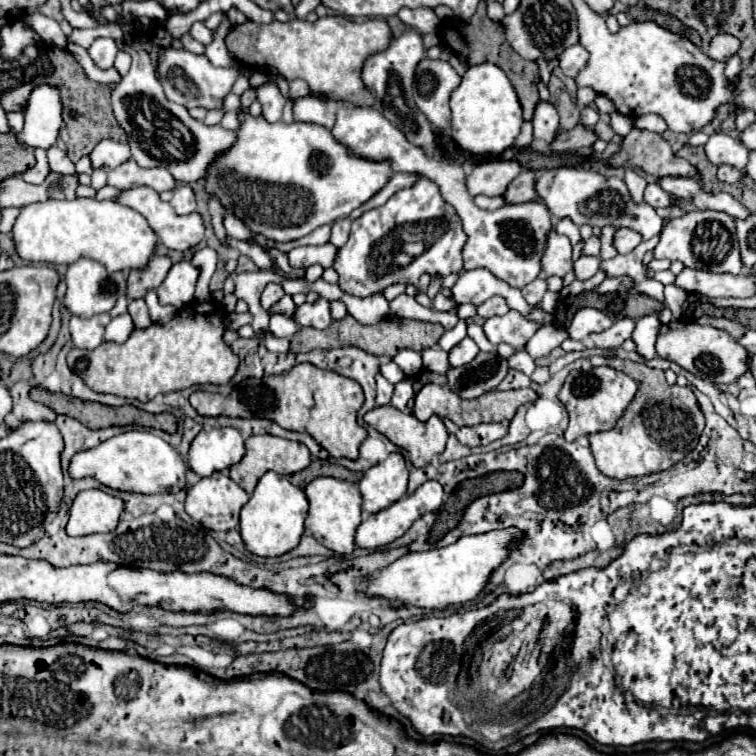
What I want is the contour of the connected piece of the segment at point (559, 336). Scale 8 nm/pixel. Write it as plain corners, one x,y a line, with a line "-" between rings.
553,324
541,326
541,328
535,332
535,336
527,342
525,350
537,360
537,358
547,356
553,348
557,348
557,346
559,346
563,340
567,340
567,338
569,338
569,334
567,334
563,328
557,328
557,326
553,326

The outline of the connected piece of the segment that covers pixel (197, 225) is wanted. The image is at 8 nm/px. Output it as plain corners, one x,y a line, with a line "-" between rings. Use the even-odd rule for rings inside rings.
141,186
141,188
129,188
129,190
123,190
117,198
121,204
137,210
141,216
145,216
145,220
149,222
149,226
155,230
155,234
159,236
159,242
165,244
167,248
171,250
179,250
179,252
185,252
189,248
195,248
203,238
205,238
205,224
203,224
203,218
193,212
189,216
179,216
177,212
173,212
171,204
169,202
161,202
159,200
159,194
147,186

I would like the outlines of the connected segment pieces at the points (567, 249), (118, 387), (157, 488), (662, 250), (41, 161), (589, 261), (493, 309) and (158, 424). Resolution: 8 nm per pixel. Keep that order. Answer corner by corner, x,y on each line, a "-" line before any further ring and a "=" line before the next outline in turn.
555,230
549,234
547,252
543,256
543,272
545,276
559,276
563,278
567,272
573,272
573,256
571,256
571,242
565,236
559,236
=
193,302
177,310
175,318
167,324
153,324
145,330
133,330
131,336
123,344
103,342
95,350
73,348
67,354
69,368
93,390
103,394
117,394
123,398
137,398
141,402
149,402
157,394
167,394
173,390
185,390
199,384
227,384
239,366
239,358
231,352
231,348
223,342
223,314
225,310
215,302
=
149,430
125,432
113,436
99,446
79,452
71,460
71,478
85,478
93,476
101,484
121,490
121,492
135,492
135,494
157,494
157,492
179,492
187,486
187,462
183,456
165,440
155,436
=
693,210
679,218
669,220
653,252
655,258
679,260
687,268
695,268
695,270
709,270
715,274
743,272
741,252
735,234
735,220
731,216
725,216
725,212
717,212
717,210
=
37,148
37,150
35,150
35,158
37,158
37,164
35,164
31,170
27,170
27,172
21,174
21,178
23,178
25,182
29,182
29,184
41,184
41,182
47,178
47,174
49,174
49,164
47,164
45,150
=
581,256
575,262
575,276
577,276
577,280
591,278
599,270
599,264
601,264
601,260
595,258
595,256
=
493,296
489,298
487,302
483,302
479,308
477,308
477,314
481,318
491,318
491,316
503,316
509,312
509,306
505,304
505,300
501,296
=
35,386
31,390
31,398
53,408
55,412
59,414
65,414
65,416
71,416
75,420
79,420
81,424
85,424
87,428
91,430
99,430
99,428
109,428
109,426
127,426
127,424
139,424
139,426
145,426
145,428
159,428
159,430
165,430
169,434
175,434
177,432
177,420
173,414
169,412
163,412
163,414
149,414
145,410
139,410
135,406
121,406
121,408
109,408
109,406
103,406
103,404
97,404
97,402
85,402
85,400
79,400
79,398
73,398
73,396
65,396
65,394
53,394
53,392
47,392
39,386

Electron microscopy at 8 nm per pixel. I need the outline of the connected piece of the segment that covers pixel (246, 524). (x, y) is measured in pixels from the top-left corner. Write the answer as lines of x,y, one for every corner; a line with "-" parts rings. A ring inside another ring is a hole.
267,472
241,510
241,538
245,548
255,556
283,556
285,552
293,550
303,536
307,508
307,496
299,486
293,486
287,476

